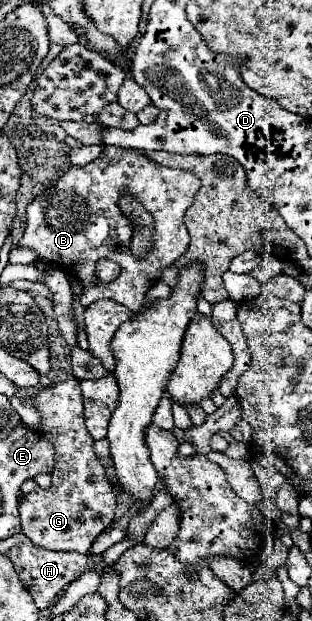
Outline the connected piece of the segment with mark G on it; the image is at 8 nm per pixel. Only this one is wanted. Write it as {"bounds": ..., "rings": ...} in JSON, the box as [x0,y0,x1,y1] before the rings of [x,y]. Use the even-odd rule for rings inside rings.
{"bounds":[19,377,115,553],"rings":[[[69,377],[31,397],[41,415],[41,431],[55,447],[55,469],[49,489],[29,493],[19,507],[21,533],[35,545],[51,551],[89,553],[91,543],[111,525],[115,515],[115,493],[105,477],[101,461],[93,453],[93,439],[83,423],[83,397],[79,379]]]}

